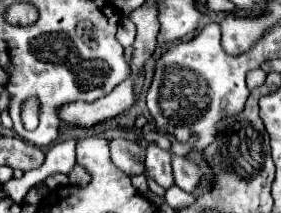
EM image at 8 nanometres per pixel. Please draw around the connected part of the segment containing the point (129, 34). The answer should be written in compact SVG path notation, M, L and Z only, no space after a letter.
M123 18L121 24L119 24L119 30L117 30L117 40L121 42L123 48L129 48L133 46L133 40L135 40L135 26L131 20Z

